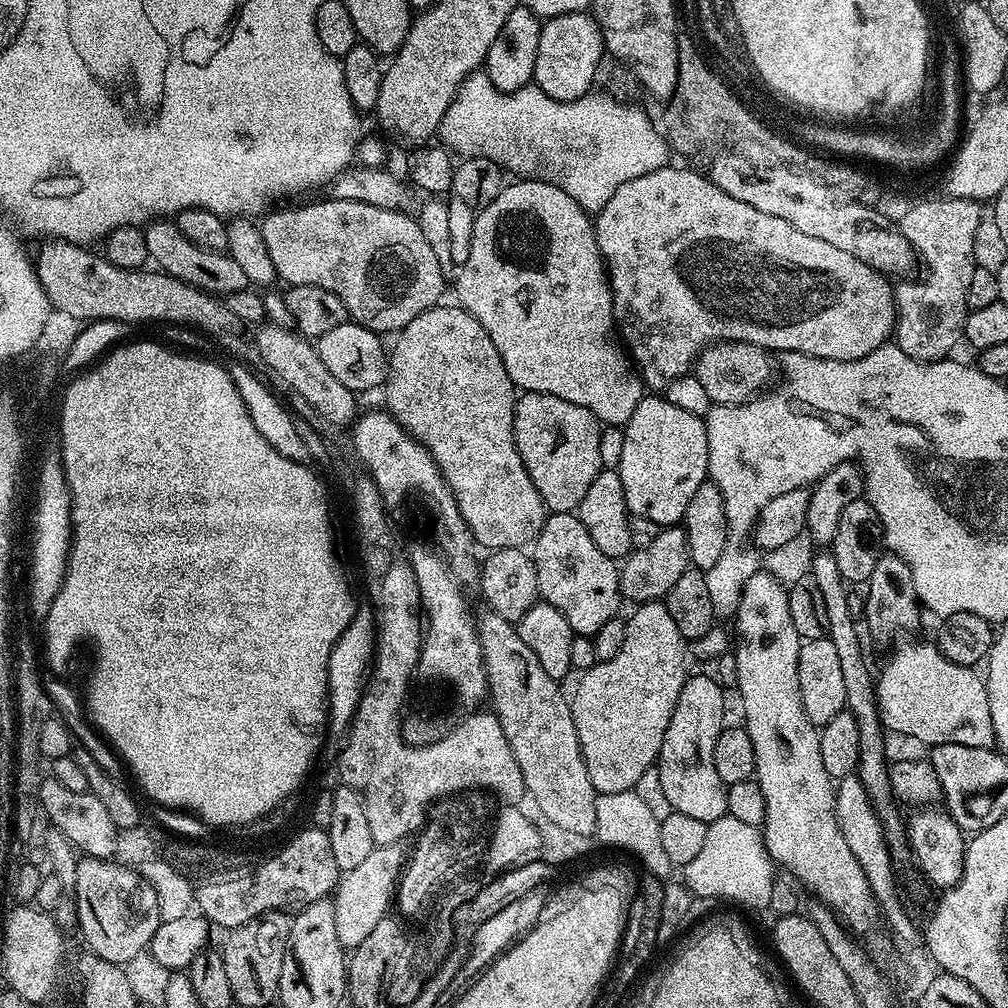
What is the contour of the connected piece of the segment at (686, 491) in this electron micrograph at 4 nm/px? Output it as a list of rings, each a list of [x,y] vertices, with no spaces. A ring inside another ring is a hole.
[[[648,394],[623,425],[622,458],[619,466],[626,506],[632,516],[650,518],[661,526],[683,521],[694,490],[708,479],[708,443],[701,417],[686,414],[660,394]]]

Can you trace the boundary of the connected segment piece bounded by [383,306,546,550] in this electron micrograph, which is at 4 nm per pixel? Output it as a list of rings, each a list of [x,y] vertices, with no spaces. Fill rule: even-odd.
[[[437,306],[418,314],[418,318],[414,318],[414,322],[410,322],[405,328],[395,333],[396,345],[393,348],[391,345],[390,355],[388,356],[388,371],[383,383],[385,390],[383,403],[386,405],[387,412],[434,458],[438,470],[446,478],[448,489],[454,494],[458,510],[470,530],[473,541],[479,547],[481,544],[484,550],[524,548],[531,545],[535,541],[536,535],[542,530],[546,519],[546,509],[544,499],[538,494],[534,482],[530,482],[530,474],[526,470],[526,466],[518,454],[518,446],[514,442],[514,410],[516,409],[518,396],[514,391],[510,374],[506,374],[506,366],[502,362],[498,350],[494,350],[494,342],[490,342],[490,334],[486,334],[486,330],[482,330],[479,322],[465,308],[459,306],[444,307]]]

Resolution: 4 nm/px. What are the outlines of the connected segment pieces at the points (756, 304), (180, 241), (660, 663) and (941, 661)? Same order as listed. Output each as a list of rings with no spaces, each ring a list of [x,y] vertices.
[[[672,167],[659,168],[650,174],[642,174],[642,178],[634,178],[618,186],[618,190],[610,194],[610,202],[606,202],[606,206],[602,206],[602,210],[594,216],[596,241],[600,255],[606,261],[608,283],[612,285],[615,331],[636,371],[640,373],[645,389],[663,390],[678,378],[689,375],[704,349],[726,340],[746,342],[776,354],[801,352],[827,360],[857,360],[889,343],[896,327],[896,293],[885,273],[874,271],[866,266],[866,262],[858,262],[854,254],[846,254],[846,250],[838,250],[838,246],[830,246],[830,242],[822,242],[822,238],[810,238],[810,234],[794,230],[794,226],[782,218],[762,214],[762,210],[754,210],[754,206],[746,206],[746,202],[730,198],[730,194],[718,190],[718,186],[714,186],[714,182],[703,171],[691,172],[688,168]]]
[[[156,218],[144,228],[148,259],[159,271],[178,278],[203,292],[211,292],[217,298],[223,298],[235,292],[247,292],[250,285],[244,271],[234,262],[234,258],[219,252],[198,246],[190,242],[176,229],[175,223],[168,218]]]
[[[658,600],[641,603],[637,608],[640,609],[632,617],[627,617],[626,642],[622,642],[622,650],[618,650],[614,658],[601,660],[583,673],[576,684],[576,693],[570,696],[584,769],[597,793],[602,795],[633,791],[642,774],[659,760],[662,738],[666,738],[666,726],[670,726],[674,706],[678,706],[678,694],[682,694],[686,679],[686,641],[678,634],[670,610]]]
[[[908,638],[892,652],[892,657],[880,668],[875,677],[876,706],[880,712],[880,722],[889,733],[909,736],[920,744],[957,744],[971,748],[992,748],[996,744],[994,726],[990,718],[990,698],[983,675],[976,673],[975,667],[967,668],[950,662],[936,649],[935,643]]]

